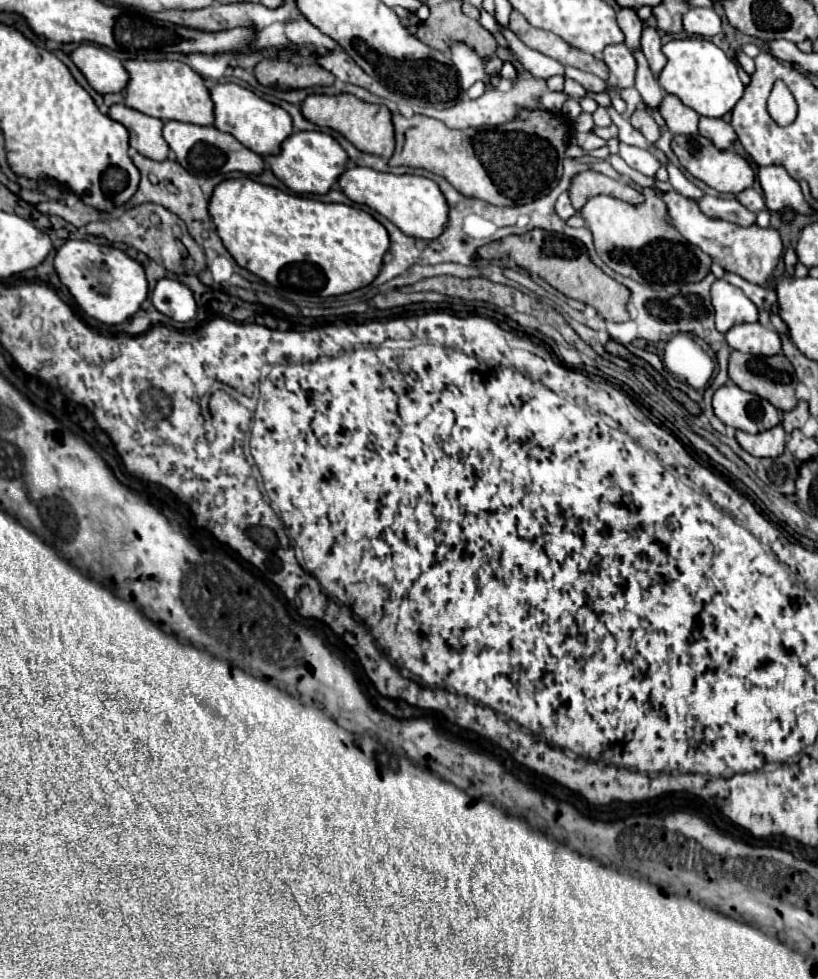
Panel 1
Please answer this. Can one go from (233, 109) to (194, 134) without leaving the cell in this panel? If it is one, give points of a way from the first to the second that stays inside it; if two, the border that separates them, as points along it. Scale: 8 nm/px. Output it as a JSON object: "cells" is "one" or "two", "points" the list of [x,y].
{"cells":"two","points":[[213,126],[218,131],[230,133],[232,137],[235,137],[241,144],[244,144],[244,147],[263,156]]}

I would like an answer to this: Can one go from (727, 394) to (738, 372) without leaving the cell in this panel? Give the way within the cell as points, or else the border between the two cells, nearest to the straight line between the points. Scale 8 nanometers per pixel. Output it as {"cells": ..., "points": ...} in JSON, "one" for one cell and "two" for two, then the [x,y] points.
{"cells":"two","points":[[729,380],[732,380],[740,389],[748,393],[754,393],[754,395],[759,395],[762,399],[767,399],[782,413]]}

